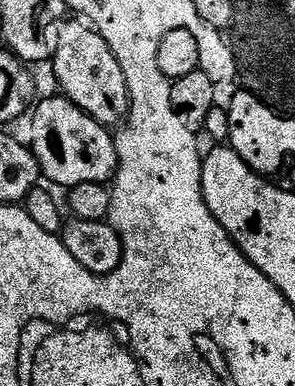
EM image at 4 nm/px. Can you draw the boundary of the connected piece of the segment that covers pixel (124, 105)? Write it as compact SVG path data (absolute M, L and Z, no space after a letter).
M79 18L63 23L59 28L53 67L58 91L89 114L89 118L108 130L114 129L114 124L122 125L126 121L127 113L131 111L131 99L125 74L121 74L121 66L117 66L117 58L113 50L109 50L105 38L101 38L90 23Z

